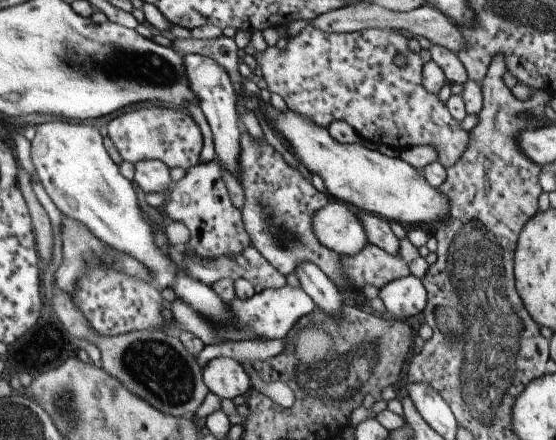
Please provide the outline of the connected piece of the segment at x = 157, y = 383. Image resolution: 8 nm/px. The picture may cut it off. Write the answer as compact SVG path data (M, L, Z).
M53 284L49 307L72 339L85 339L97 347L101 368L115 376L126 390L147 400L159 411L172 416L191 416L205 399L208 389L202 380L202 367L173 335L157 329L133 330L116 336L98 334L90 328L83 312L76 308L71 295Z

